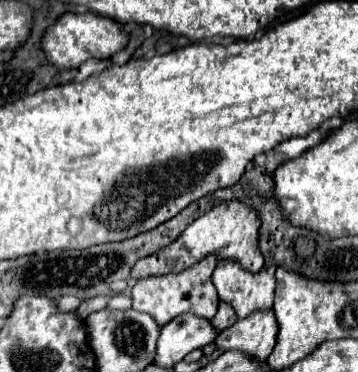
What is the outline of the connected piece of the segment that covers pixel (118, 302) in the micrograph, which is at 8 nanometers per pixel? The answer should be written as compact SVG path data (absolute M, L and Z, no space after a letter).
M114 294L108 302L108 308L112 310L128 310L130 308L130 298L126 294Z

